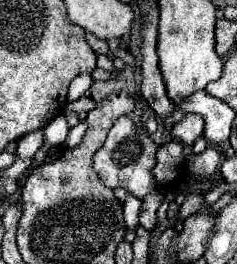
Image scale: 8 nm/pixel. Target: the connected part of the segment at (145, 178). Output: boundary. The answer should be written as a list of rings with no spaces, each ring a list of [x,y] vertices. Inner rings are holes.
[[[123,115],[111,127],[103,147],[99,147],[97,153],[93,155],[93,169],[109,189],[123,187],[137,199],[143,199],[149,191],[157,187],[155,177],[151,175],[151,167],[155,165],[155,151],[157,145],[153,143],[153,139],[147,133],[139,131],[135,123]]]

